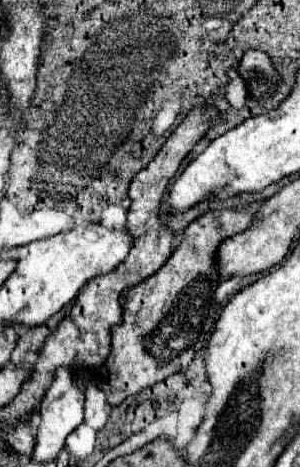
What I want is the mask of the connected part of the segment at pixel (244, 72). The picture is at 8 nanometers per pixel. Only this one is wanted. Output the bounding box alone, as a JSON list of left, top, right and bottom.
[237,49,279,99]

